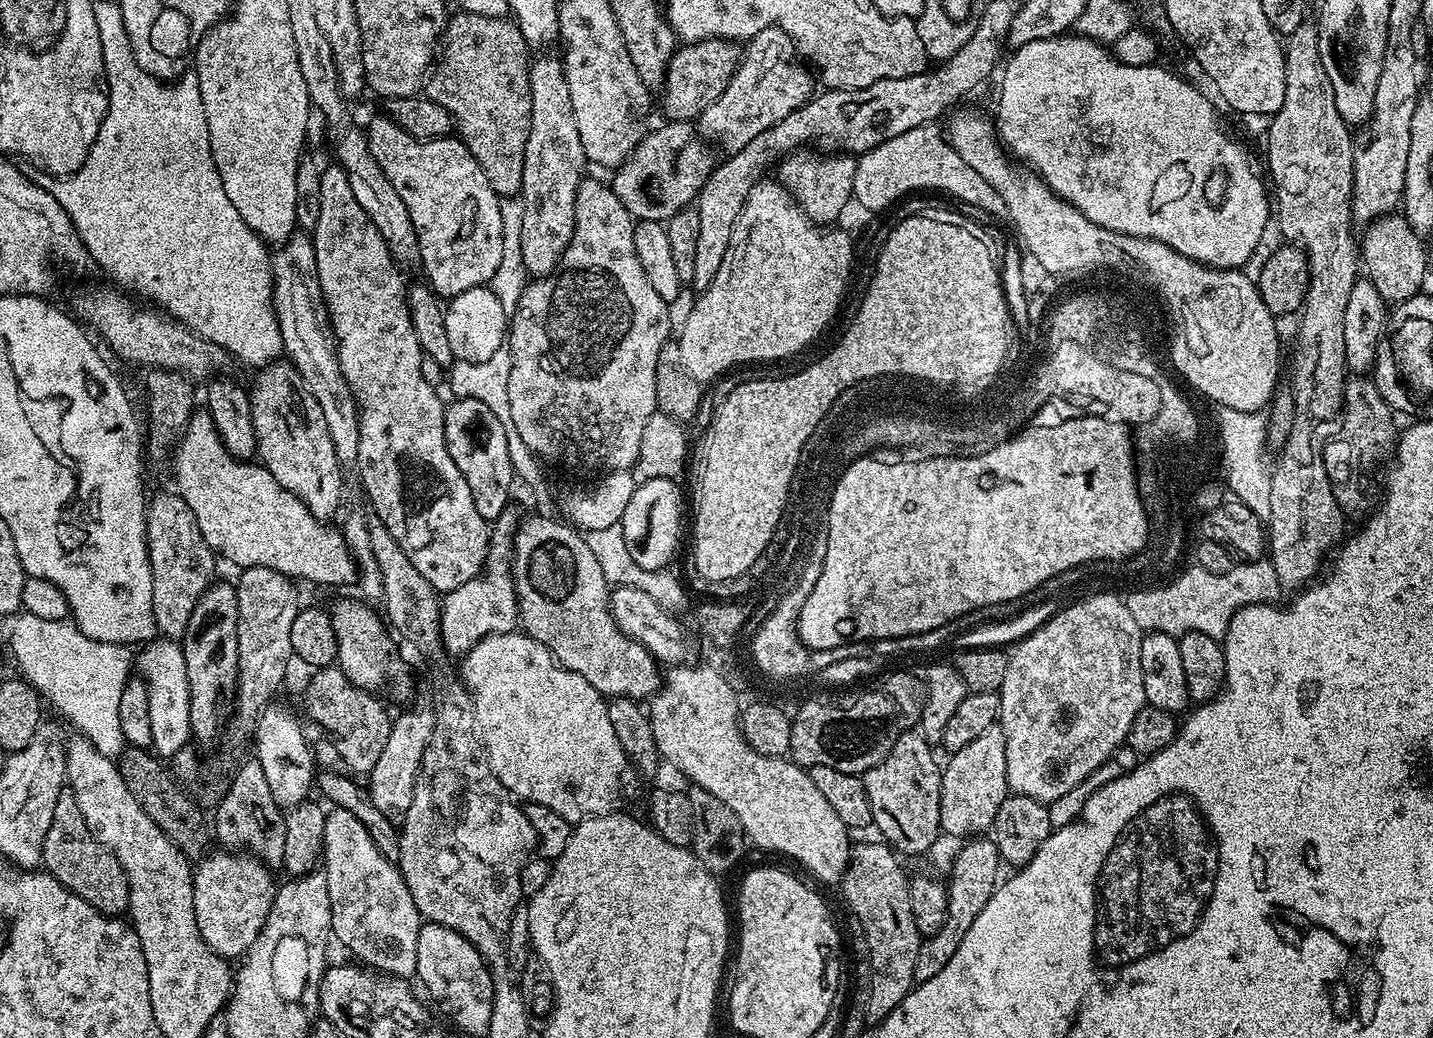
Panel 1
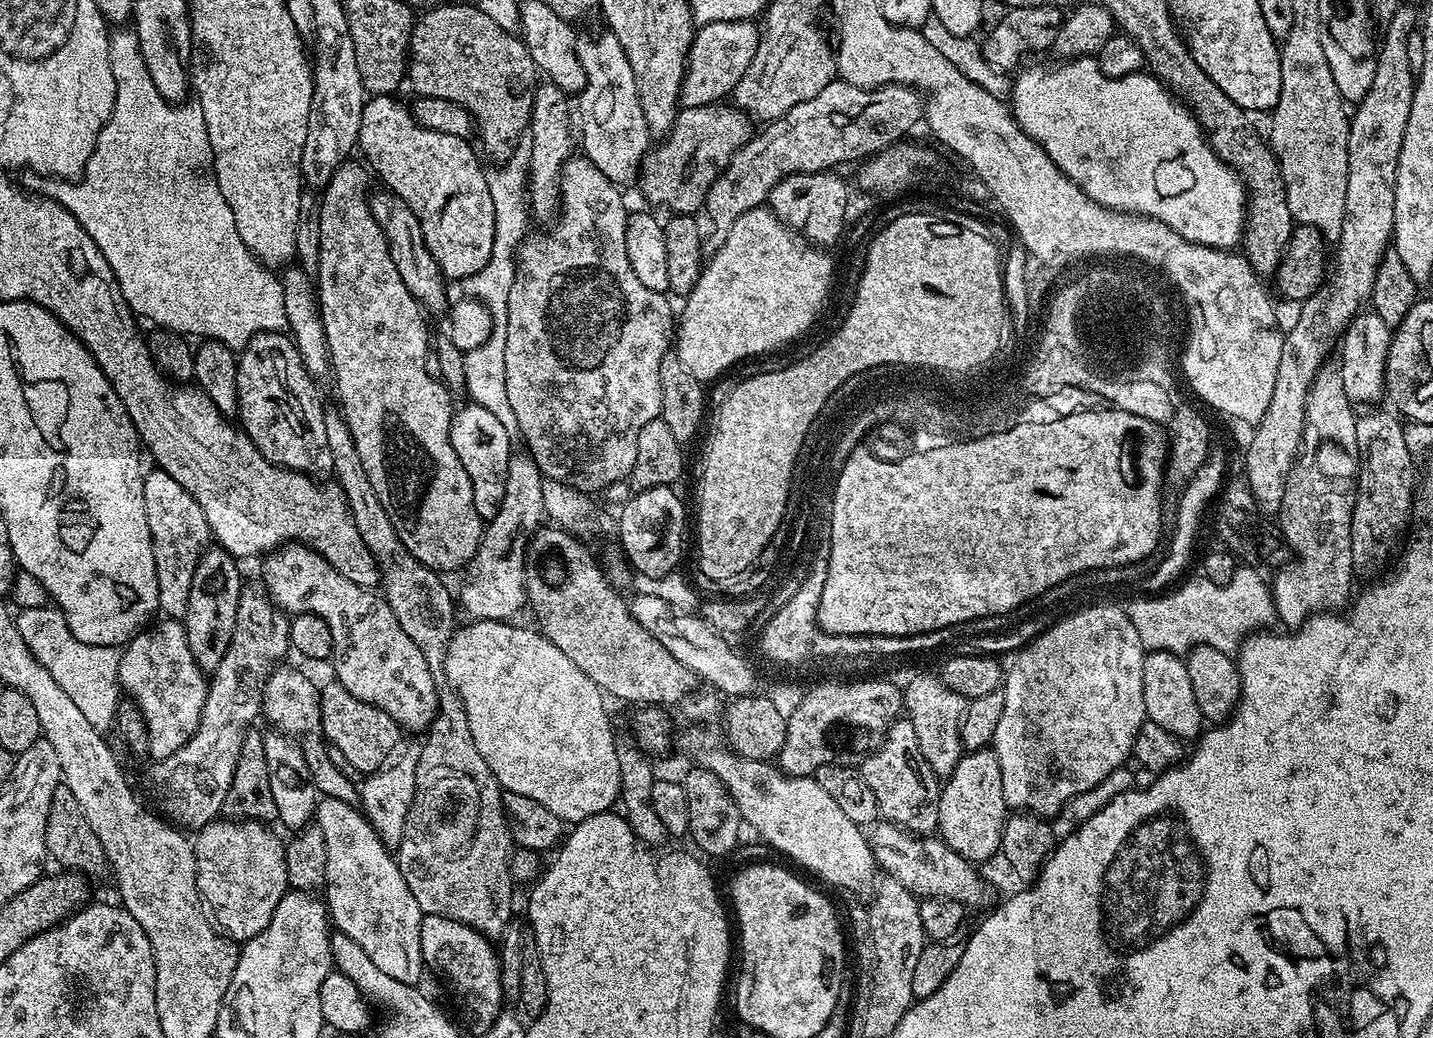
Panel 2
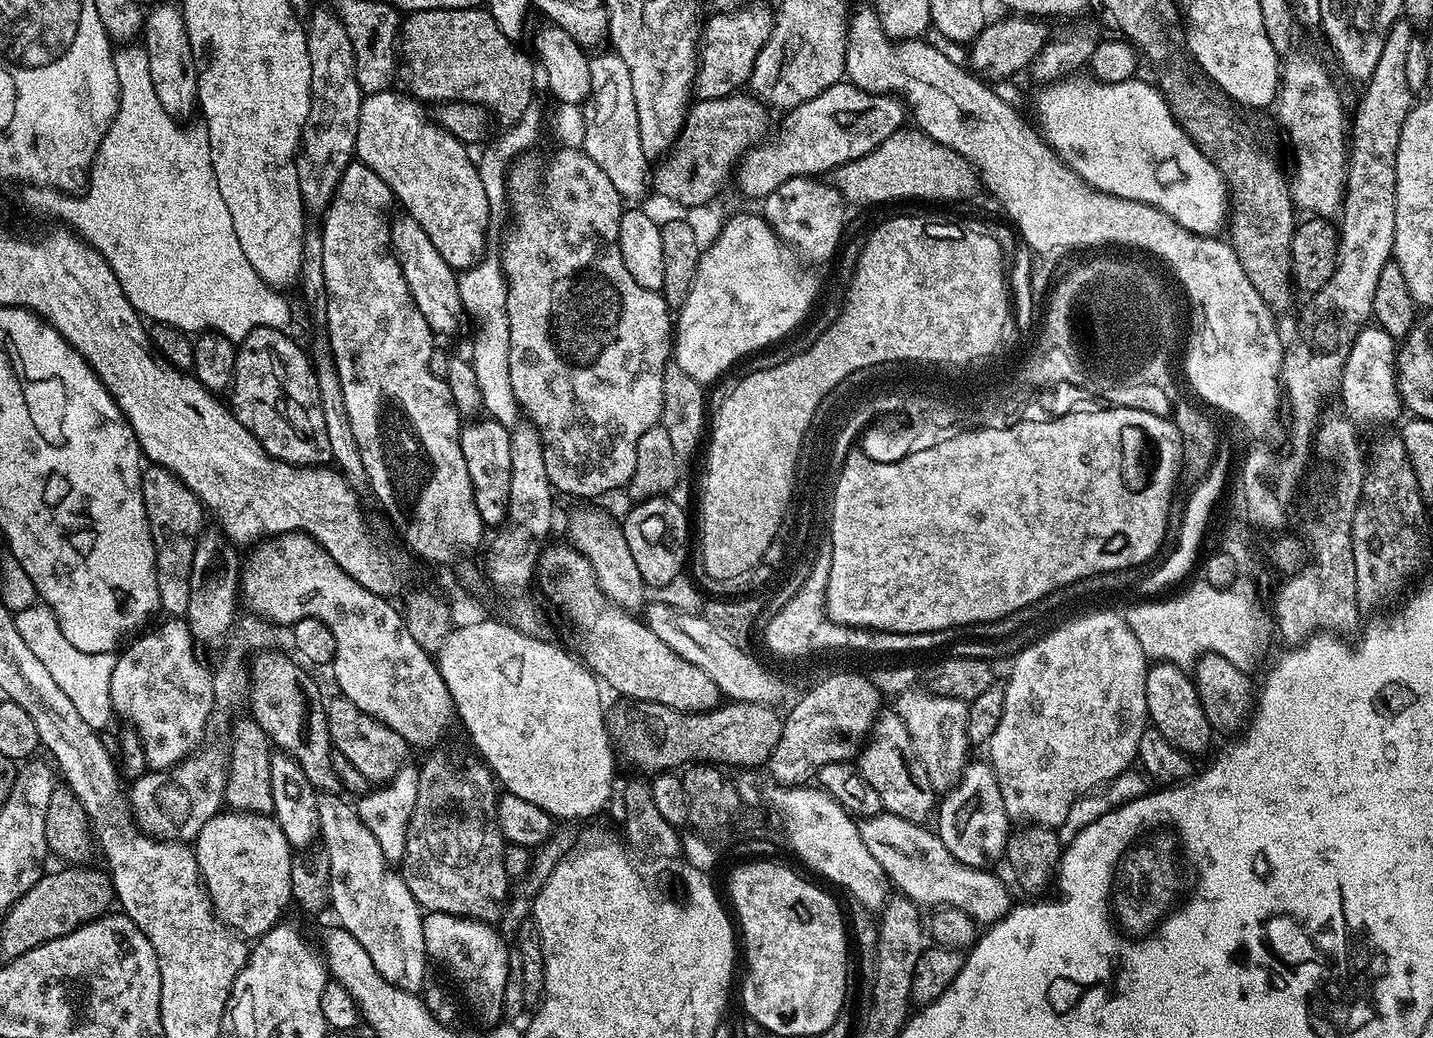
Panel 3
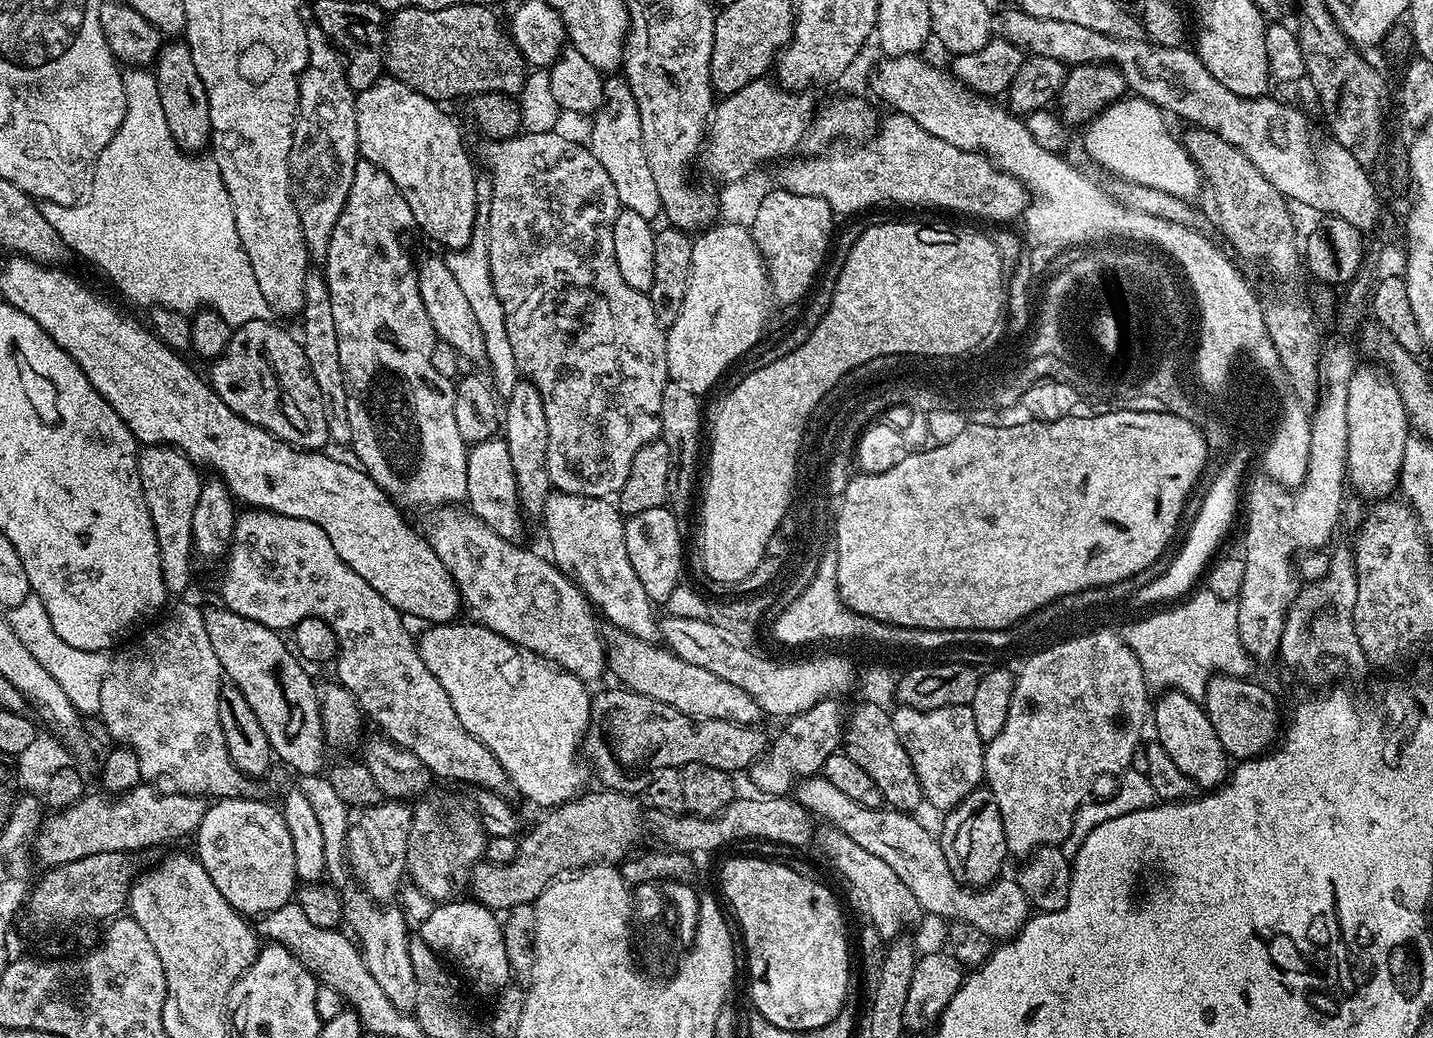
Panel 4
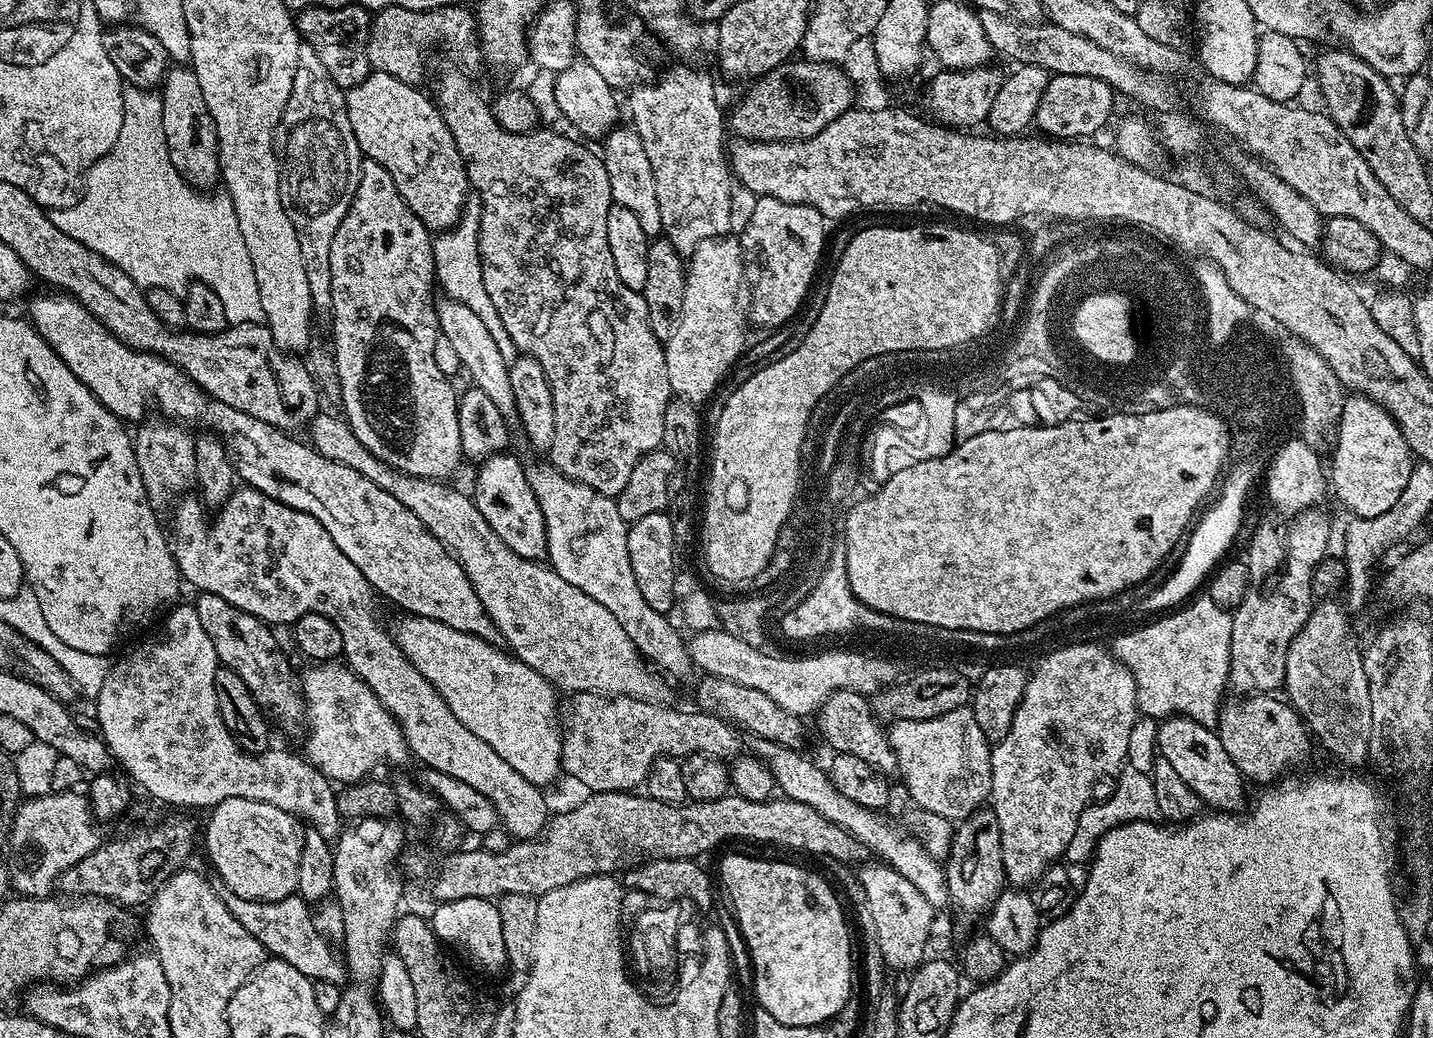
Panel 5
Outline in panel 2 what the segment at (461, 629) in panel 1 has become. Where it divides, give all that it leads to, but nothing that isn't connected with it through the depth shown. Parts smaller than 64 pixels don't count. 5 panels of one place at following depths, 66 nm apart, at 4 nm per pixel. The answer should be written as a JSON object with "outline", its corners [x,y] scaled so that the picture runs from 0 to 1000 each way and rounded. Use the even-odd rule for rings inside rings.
{"outline":[[[358,434],[355,446],[355,460],[353,461],[353,476],[350,476],[350,487],[344,501],[340,502],[337,510],[335,525],[332,531],[332,537],[329,539],[327,560],[324,563],[321,574],[320,570],[320,582],[327,592],[327,598],[330,597],[350,597],[357,598],[357,593],[367,582],[367,571],[366,569],[366,548],[368,541],[368,525],[371,517],[377,512],[380,504],[381,496],[379,489],[378,470],[380,460],[378,458],[374,444],[368,434]]]}

